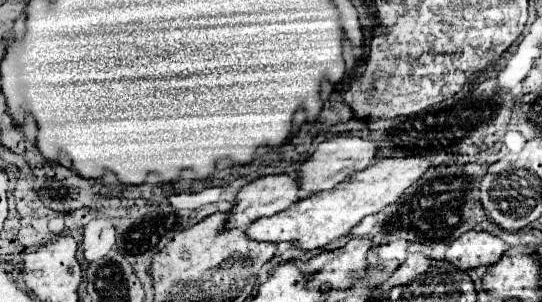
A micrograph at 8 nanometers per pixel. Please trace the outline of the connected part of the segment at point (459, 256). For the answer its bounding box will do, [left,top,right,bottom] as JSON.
[446,229,508,269]

